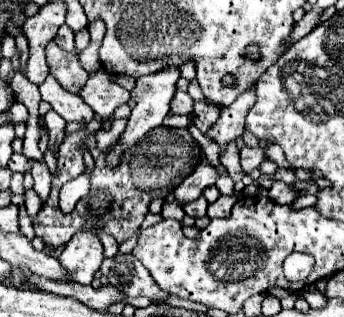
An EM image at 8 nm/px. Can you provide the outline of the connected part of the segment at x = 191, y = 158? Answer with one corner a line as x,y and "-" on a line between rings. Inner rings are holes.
160,126
160,128
148,132
142,140
138,140
136,146
128,148
122,154
120,164
116,168
110,168
106,164
106,154
108,154
108,150
100,152
96,148
94,134
88,134
86,130
64,136
64,140
56,152
58,170
52,178
52,192
46,198
46,202
42,204
40,212
36,214
36,222
34,222
36,236
46,246
60,248
60,246
68,244
76,232
90,230
96,234
98,228
102,228
118,244
122,244
124,240
128,240
134,234
134,230
140,228
144,214
148,214
148,204
154,198
166,198
166,194
170,190
174,190
176,184
180,184
180,180
184,180
192,172
192,166
198,164
198,160
200,160
198,144
188,134
178,134
178,130
166,128
166,126
-
80,144
90,148
90,152
96,160
94,170
92,170
90,194
78,202
74,212
64,214
58,208
58,192
66,184
66,180
72,180
86,170
86,166
82,162
82,154
78,154

